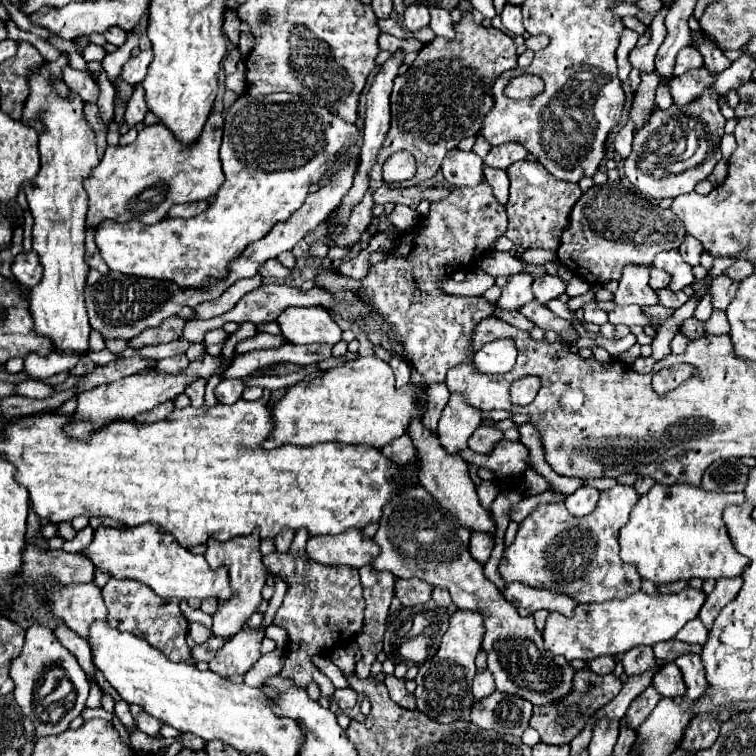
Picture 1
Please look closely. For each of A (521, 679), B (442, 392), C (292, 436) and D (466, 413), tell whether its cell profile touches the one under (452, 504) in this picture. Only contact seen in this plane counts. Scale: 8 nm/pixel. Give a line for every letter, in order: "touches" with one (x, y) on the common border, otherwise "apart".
A: touches (445, 508)
B: touches (425, 426)
C: touches (410, 421)
D: touches (442, 445)

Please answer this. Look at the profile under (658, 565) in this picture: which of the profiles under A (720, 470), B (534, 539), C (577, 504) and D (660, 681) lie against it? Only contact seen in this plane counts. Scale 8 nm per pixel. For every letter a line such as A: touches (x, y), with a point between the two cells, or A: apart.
A: touches (720, 491)
B: touches (619, 544)
C: apart
D: apart

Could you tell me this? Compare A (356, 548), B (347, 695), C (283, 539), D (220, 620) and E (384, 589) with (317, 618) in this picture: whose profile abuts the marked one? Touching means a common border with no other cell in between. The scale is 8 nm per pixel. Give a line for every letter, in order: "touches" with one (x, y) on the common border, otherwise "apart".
A: touches (324, 563)
B: touches (337, 703)
C: touches (289, 545)
D: touches (264, 565)
E: touches (364, 603)

